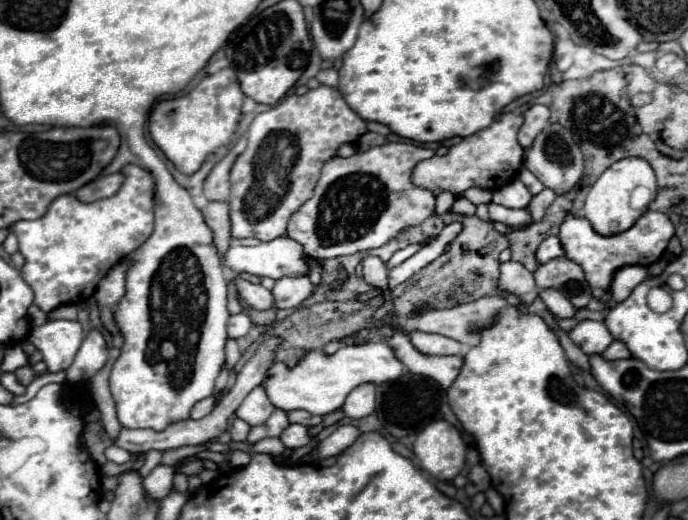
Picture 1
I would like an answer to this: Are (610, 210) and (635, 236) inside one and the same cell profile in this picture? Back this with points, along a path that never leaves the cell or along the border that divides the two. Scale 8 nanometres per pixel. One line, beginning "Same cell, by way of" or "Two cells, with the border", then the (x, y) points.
Two cells, with the border (583, 216), (590, 221), (592, 227), (600, 235), (608, 236), (630, 229), (649, 208)

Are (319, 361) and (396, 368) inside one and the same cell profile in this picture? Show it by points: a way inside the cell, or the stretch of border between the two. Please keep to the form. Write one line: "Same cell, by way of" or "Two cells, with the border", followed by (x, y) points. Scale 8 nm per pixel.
Same cell, by way of (357, 365)

